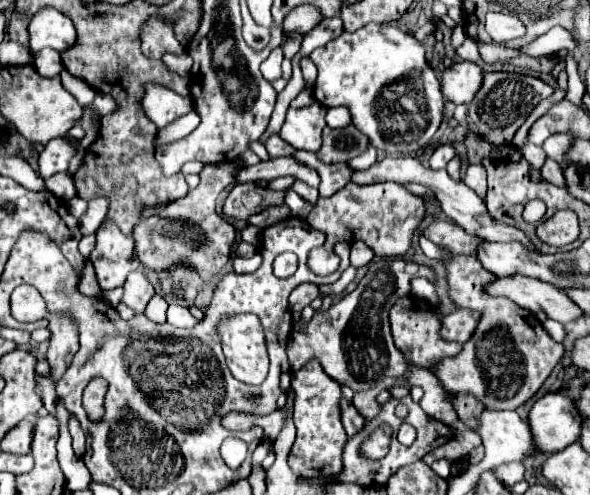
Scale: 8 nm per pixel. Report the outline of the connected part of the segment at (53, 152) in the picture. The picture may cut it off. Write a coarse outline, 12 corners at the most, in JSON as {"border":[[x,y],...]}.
{"border":[[52,139],[38,155],[40,177],[66,171],[74,147]]}

